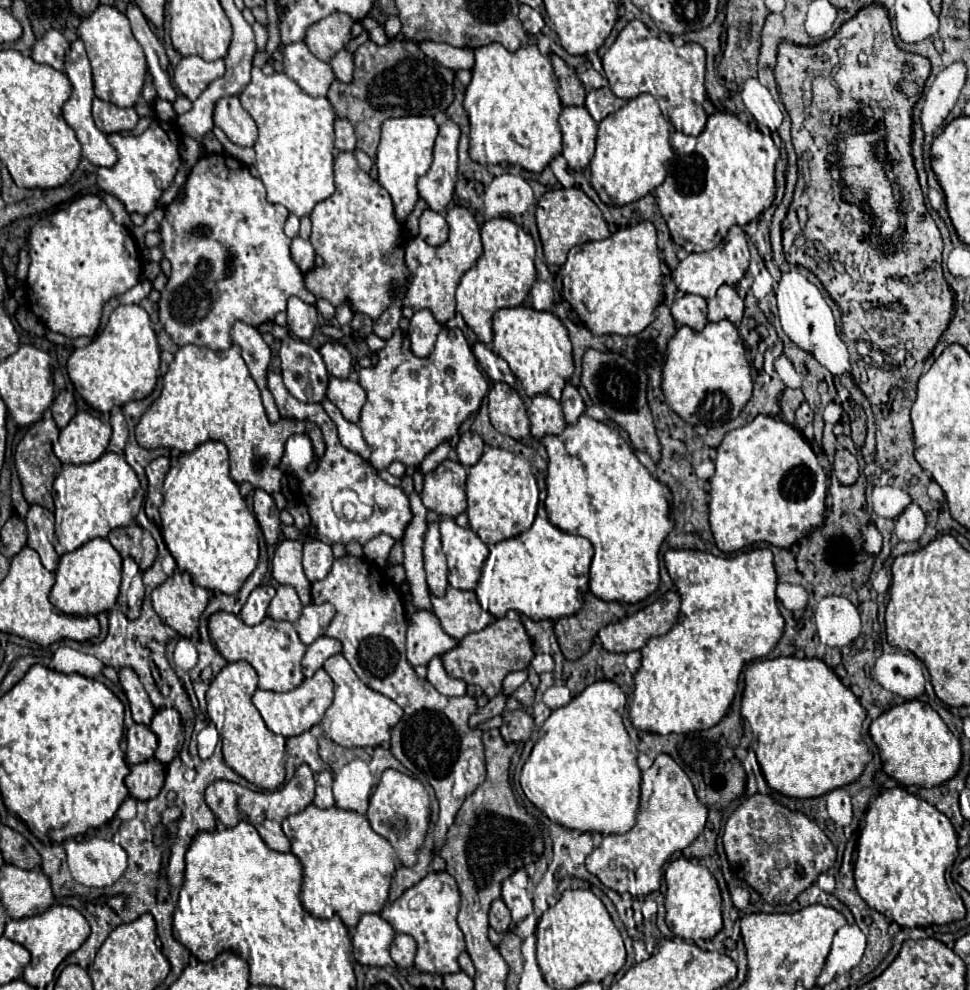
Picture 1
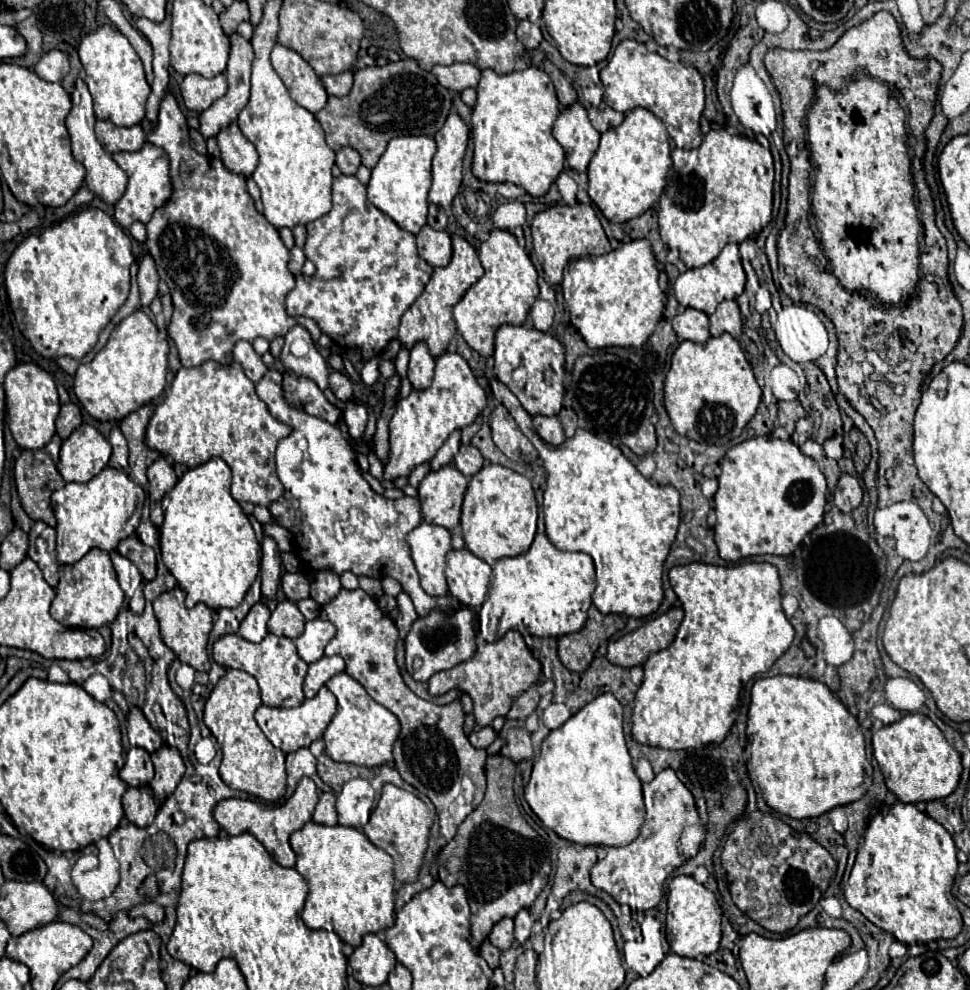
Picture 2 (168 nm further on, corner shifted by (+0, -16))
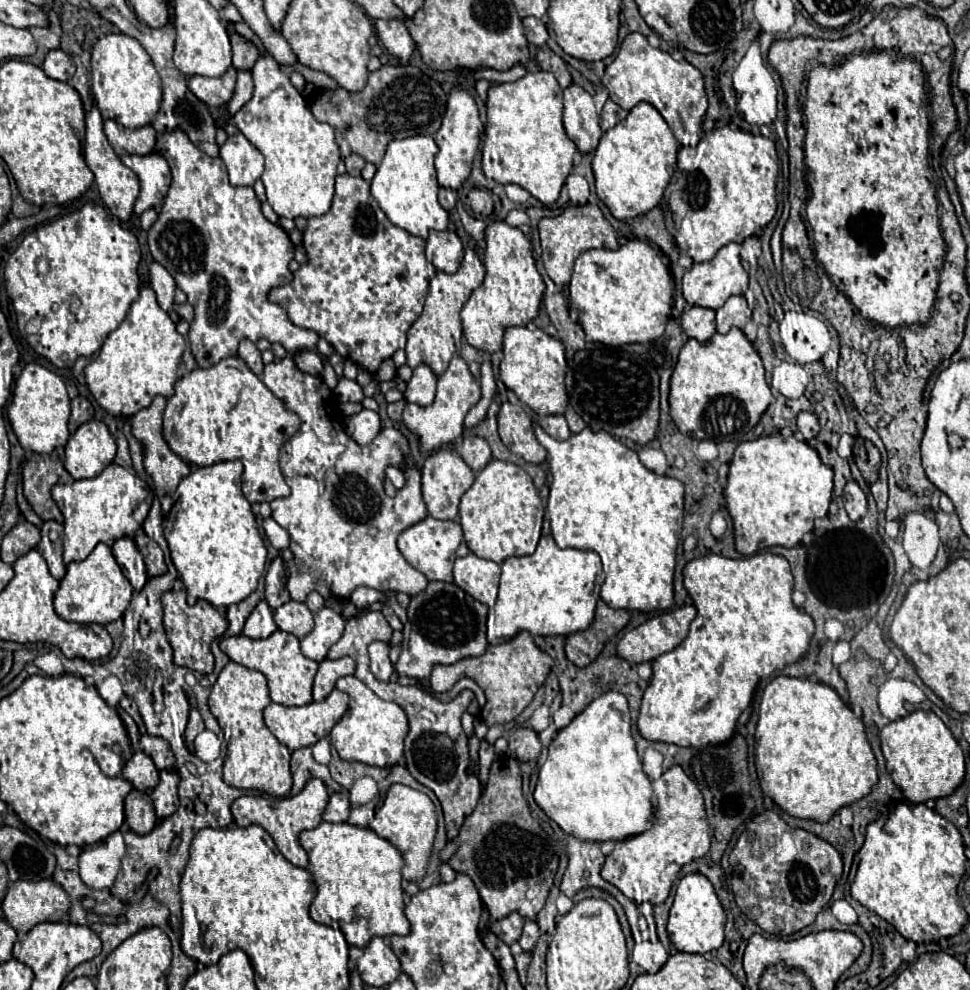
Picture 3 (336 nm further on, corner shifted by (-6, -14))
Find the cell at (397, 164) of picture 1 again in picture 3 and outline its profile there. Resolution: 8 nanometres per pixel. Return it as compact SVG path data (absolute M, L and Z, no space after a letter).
M413 136L403 140L393 140L387 146L385 158L377 168L377 174L371 182L371 194L379 202L387 218L407 230L413 236L427 238L429 230L445 230L449 224L449 214L437 202L437 174L433 166L433 156L437 154L437 144L431 136Z

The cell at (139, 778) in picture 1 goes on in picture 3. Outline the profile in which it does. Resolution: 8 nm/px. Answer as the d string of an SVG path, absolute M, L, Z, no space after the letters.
M131 790L125 798L125 822L131 828L131 832L143 836L149 834L155 824L157 824L157 816L151 804L151 798L143 792Z

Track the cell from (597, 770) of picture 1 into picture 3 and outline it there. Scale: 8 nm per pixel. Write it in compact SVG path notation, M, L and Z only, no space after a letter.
M605 692L593 700L573 722L557 732L557 738L549 746L549 758L539 768L539 780L535 788L537 806L561 826L567 834L579 840L625 840L651 828L653 806L651 806L651 780L641 768L635 740L631 736L631 716L627 698L621 692Z

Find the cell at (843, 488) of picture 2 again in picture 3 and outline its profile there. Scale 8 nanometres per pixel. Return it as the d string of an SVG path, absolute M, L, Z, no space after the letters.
M855 480L847 482L845 490L843 490L843 504L845 504L845 510L849 514L851 520L861 520L865 514L867 514L867 498L863 494L863 490L857 486Z

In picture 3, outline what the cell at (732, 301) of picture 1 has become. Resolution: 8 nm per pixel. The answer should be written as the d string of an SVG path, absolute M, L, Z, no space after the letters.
M743 296L729 298L719 310L717 310L717 332L727 334L729 328L745 328L745 324L751 320L751 308L747 306L747 300Z

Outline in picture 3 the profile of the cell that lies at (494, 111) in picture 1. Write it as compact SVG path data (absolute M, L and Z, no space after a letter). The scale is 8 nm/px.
M529 72L523 78L507 84L497 84L487 98L487 126L483 142L483 172L499 184L517 184L543 204L553 204L559 198L561 186L573 168L575 142L567 138L563 128L563 90L551 72Z

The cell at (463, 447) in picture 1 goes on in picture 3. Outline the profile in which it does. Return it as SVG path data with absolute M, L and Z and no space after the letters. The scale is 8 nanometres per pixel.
M467 434L459 448L459 456L473 472L479 472L491 460L491 448L483 438L475 434Z

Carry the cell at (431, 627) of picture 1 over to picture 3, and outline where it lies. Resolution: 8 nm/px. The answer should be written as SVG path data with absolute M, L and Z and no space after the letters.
M429 582L423 592L411 598L403 628L403 650L395 664L397 676L427 680L433 666L455 664L487 650L487 606L471 598L457 584Z

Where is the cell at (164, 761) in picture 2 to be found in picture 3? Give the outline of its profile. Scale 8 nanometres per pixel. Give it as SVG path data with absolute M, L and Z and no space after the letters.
M161 772L161 782L151 792L153 808L159 820L169 818L179 808L179 796L177 796L177 784L179 776L177 772Z

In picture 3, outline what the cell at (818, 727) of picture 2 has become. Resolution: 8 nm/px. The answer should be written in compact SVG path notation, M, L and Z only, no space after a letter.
M777 676L763 692L755 742L755 765L761 789L781 810L795 818L829 822L841 806L867 796L877 784L877 762L867 742L861 718L857 718L827 684Z

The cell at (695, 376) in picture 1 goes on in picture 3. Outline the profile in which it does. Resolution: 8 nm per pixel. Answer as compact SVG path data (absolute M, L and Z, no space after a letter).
M731 328L725 336L715 334L707 342L691 338L681 348L671 374L669 414L683 434L711 442L739 440L755 428L771 402L773 394L765 382L763 362L739 328Z

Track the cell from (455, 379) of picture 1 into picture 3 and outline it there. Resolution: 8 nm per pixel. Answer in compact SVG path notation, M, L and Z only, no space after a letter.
M453 356L453 360L451 360L449 368L445 370L445 374L441 374L439 380L437 380L435 402L427 408L417 406L417 404L407 404L405 410L403 410L403 424L413 434L419 436L421 452L429 454L433 450L439 450L441 446L447 446L449 442L453 442L457 436L463 434L463 420L465 420L469 408L479 402L479 398L481 398L481 390L477 386L477 380L469 372L463 358Z

